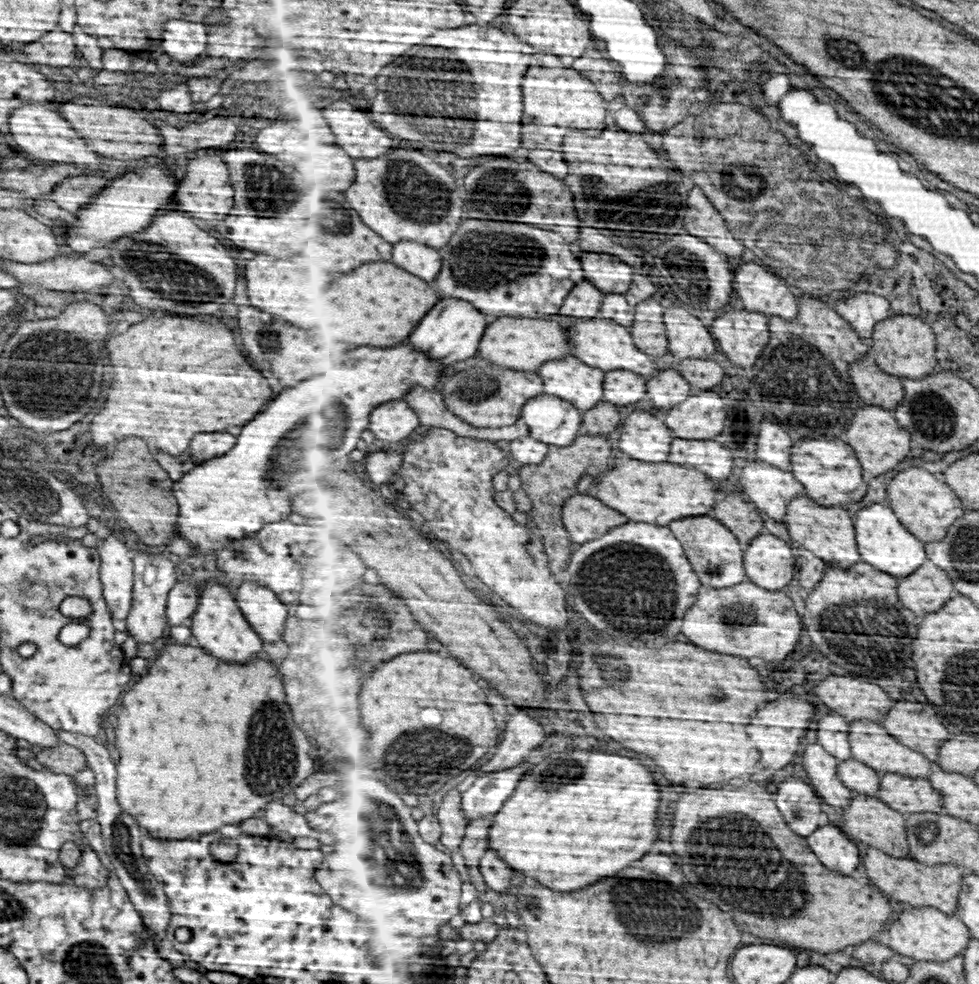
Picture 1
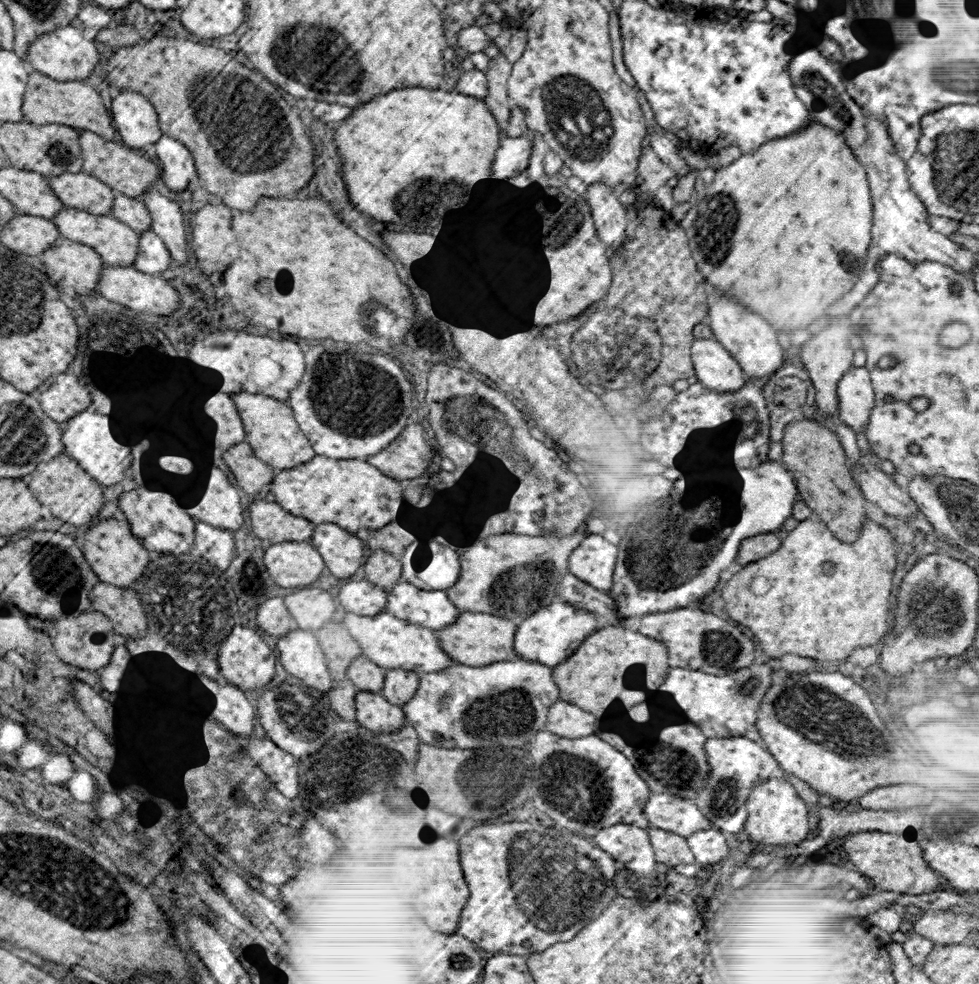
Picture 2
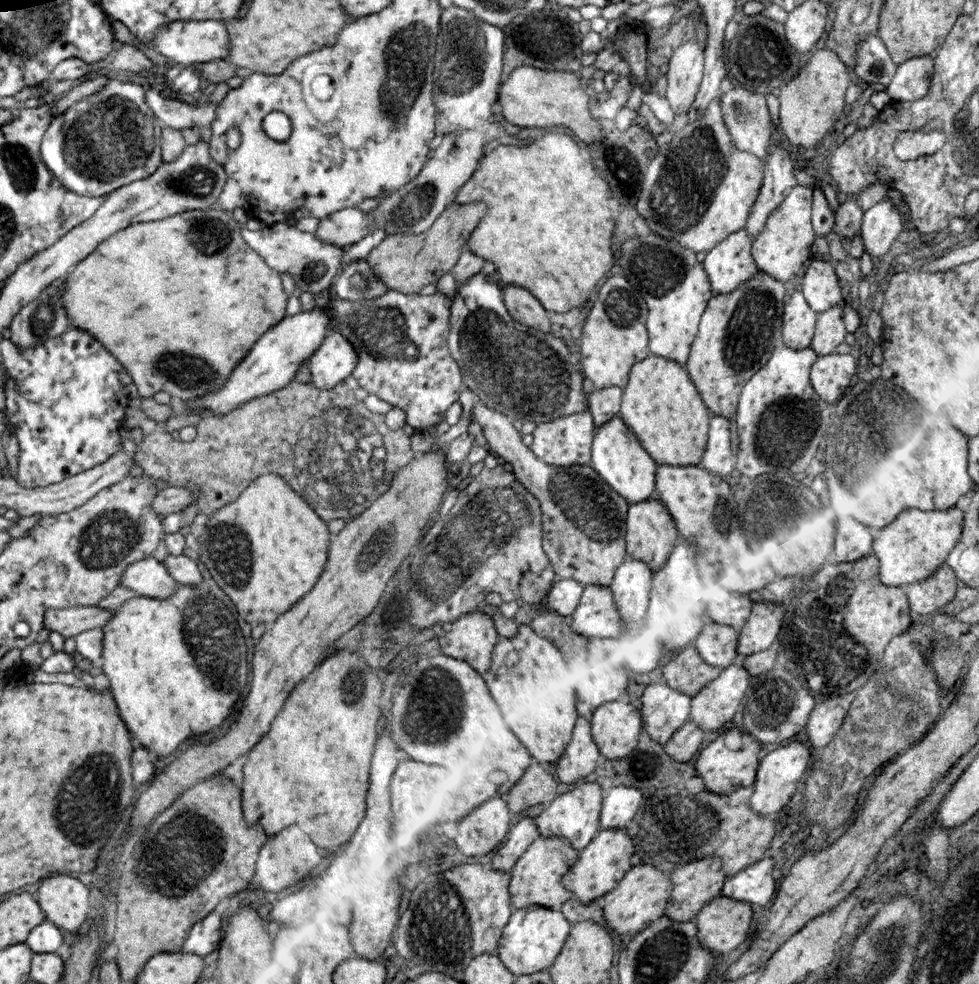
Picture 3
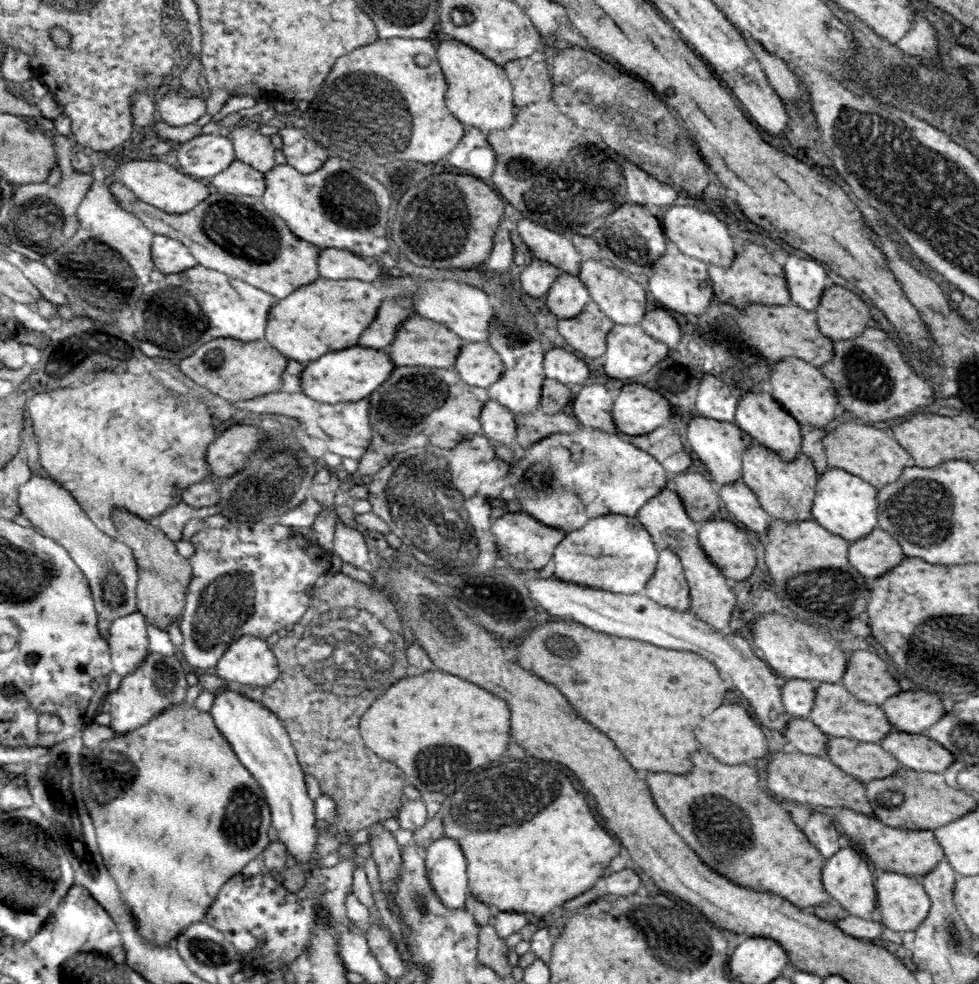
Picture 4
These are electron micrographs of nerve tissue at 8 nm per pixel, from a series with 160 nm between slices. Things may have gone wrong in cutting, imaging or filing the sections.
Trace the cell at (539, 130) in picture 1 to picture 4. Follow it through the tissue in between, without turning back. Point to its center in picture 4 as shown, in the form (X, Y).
(479, 96)

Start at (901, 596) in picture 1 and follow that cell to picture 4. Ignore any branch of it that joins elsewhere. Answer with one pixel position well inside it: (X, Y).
(875, 554)

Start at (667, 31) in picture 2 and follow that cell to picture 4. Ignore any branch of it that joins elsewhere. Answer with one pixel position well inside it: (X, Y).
(255, 912)

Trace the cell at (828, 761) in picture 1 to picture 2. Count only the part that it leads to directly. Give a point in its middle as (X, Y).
(166, 219)

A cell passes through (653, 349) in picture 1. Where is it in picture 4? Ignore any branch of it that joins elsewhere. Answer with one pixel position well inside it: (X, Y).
(587, 333)

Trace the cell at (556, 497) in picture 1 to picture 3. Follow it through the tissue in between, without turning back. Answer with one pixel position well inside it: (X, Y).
(557, 628)

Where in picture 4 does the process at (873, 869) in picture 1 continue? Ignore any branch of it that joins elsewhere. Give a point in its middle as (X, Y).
(912, 853)

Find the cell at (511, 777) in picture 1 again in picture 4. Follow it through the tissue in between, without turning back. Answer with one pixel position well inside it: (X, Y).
(447, 869)

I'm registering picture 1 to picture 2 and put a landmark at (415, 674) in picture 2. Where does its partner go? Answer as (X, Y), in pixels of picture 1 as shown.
(565, 303)

